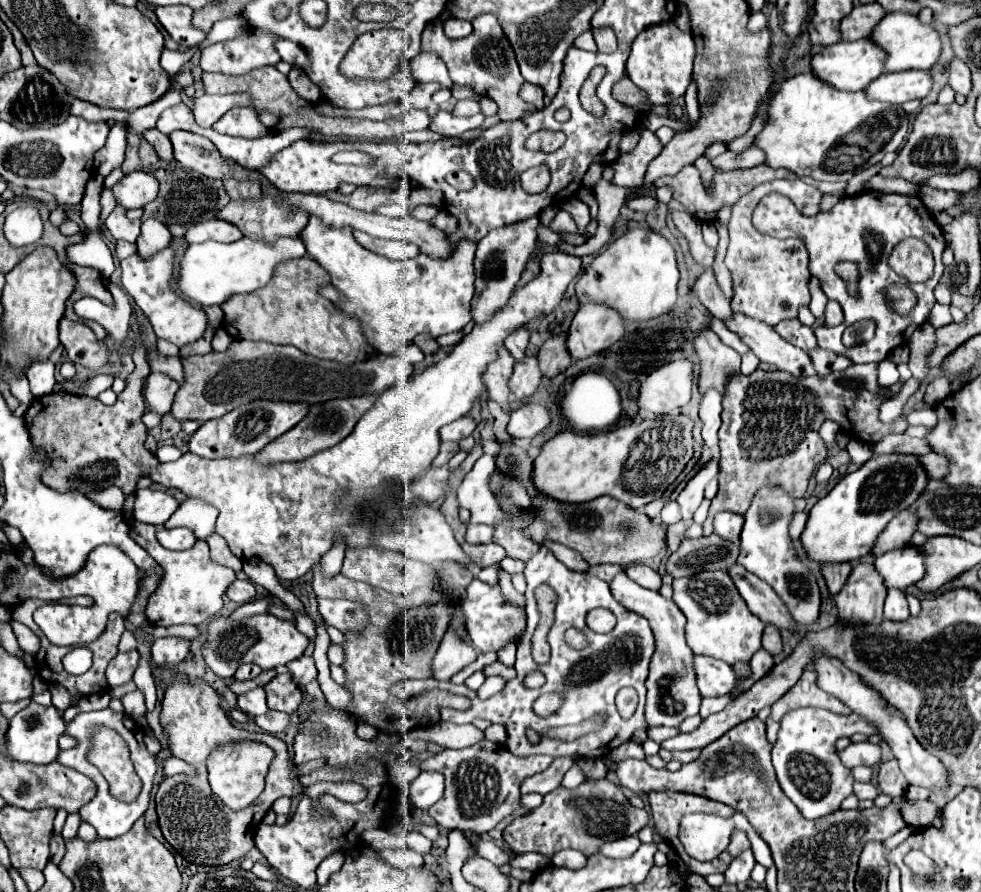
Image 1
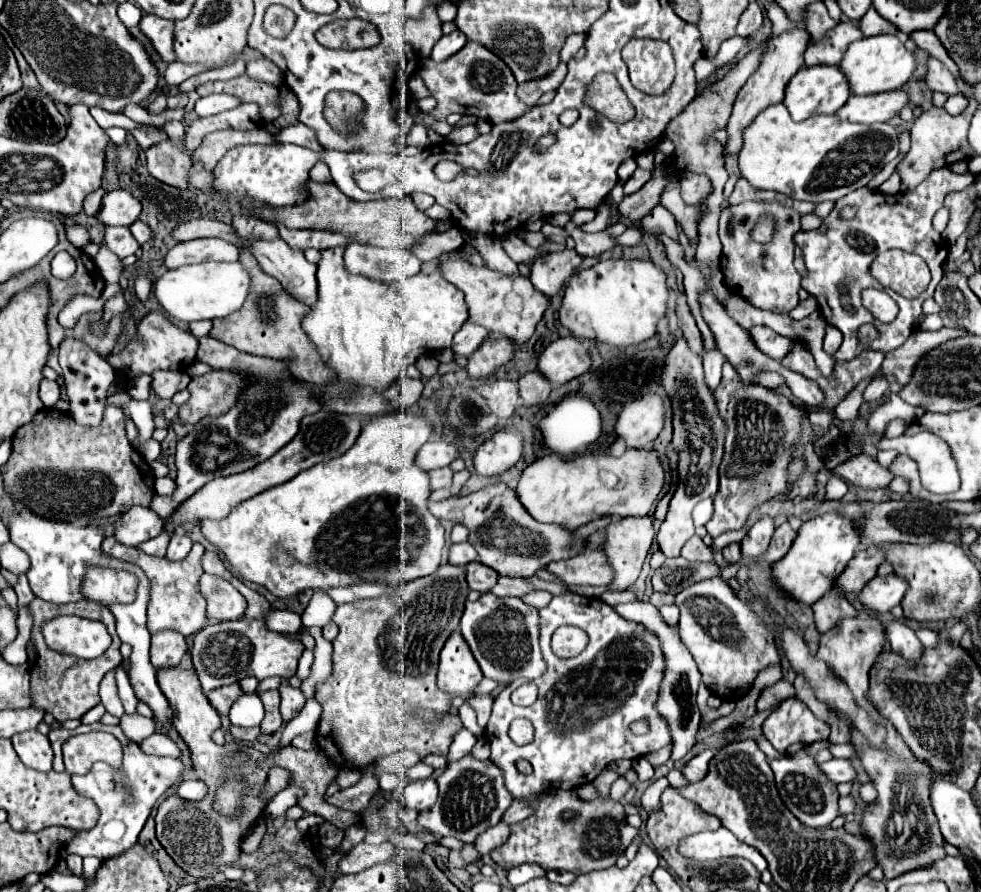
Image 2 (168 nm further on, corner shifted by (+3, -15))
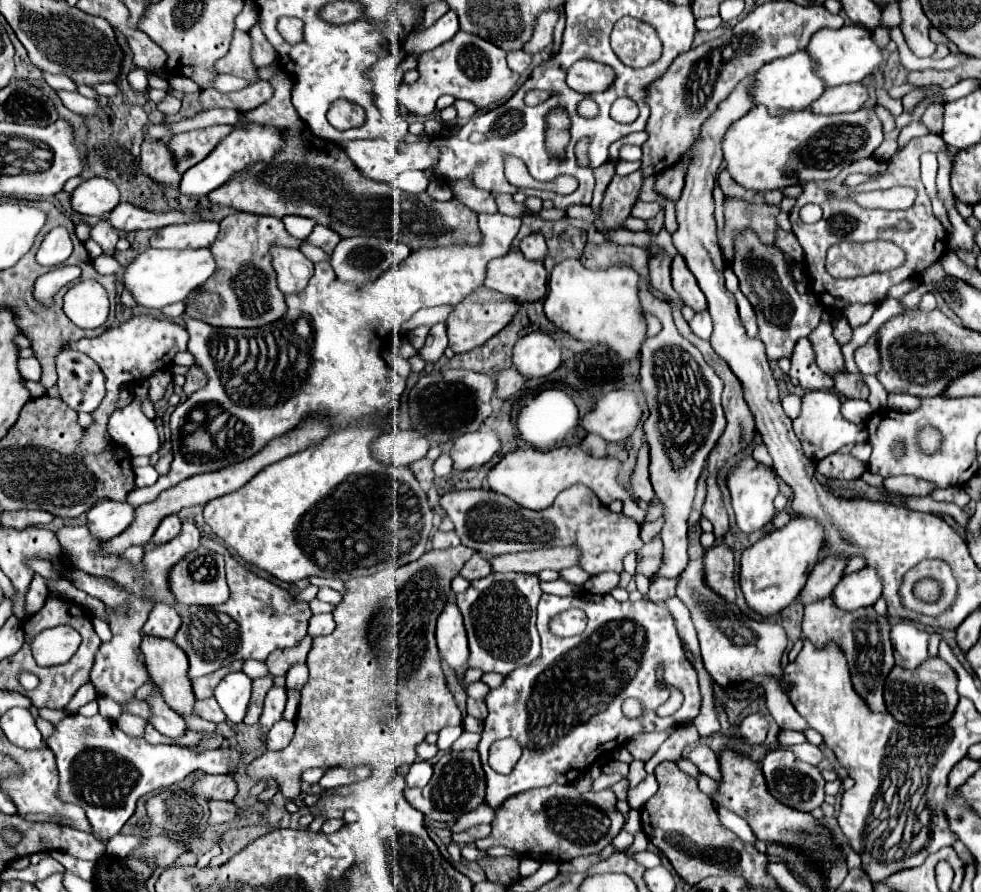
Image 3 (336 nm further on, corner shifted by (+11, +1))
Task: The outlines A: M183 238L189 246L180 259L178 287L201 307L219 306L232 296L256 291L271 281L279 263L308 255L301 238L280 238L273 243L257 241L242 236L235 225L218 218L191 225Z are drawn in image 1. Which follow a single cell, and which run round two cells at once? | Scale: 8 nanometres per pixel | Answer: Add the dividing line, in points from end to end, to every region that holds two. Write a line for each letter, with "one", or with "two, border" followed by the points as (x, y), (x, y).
A: two, border (242, 237), (231, 242), (209, 239), (189, 245)

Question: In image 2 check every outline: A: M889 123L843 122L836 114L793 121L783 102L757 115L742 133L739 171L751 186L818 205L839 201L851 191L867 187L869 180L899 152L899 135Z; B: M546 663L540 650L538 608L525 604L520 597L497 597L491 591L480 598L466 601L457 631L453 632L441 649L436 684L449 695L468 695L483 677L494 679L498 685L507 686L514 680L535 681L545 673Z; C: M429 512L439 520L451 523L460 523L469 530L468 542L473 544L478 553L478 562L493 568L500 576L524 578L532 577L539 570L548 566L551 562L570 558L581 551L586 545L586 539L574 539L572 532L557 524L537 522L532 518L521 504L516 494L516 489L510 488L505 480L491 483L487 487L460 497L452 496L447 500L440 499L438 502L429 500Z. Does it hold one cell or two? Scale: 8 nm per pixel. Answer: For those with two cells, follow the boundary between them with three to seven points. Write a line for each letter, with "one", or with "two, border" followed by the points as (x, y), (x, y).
A: one
B: two, border (459, 628), (469, 651), (484, 676)
C: one

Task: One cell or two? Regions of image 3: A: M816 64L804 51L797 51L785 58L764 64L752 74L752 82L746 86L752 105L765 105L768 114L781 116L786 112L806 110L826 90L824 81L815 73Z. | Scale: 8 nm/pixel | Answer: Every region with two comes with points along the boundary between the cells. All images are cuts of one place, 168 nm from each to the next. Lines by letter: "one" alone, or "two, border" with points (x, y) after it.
A: one

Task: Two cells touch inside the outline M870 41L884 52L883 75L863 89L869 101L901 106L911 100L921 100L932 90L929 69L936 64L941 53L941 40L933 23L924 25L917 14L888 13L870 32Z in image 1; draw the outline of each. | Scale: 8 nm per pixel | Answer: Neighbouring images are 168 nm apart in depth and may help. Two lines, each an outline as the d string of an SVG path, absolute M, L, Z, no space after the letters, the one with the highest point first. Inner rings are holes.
M902 12L888 13L878 21L870 32L870 41L884 52L883 73L907 70L929 70L939 59L941 40L933 23L924 25L917 14Z
M907 70L883 73L863 89L869 101L901 106L911 100L921 100L932 90L929 70Z

